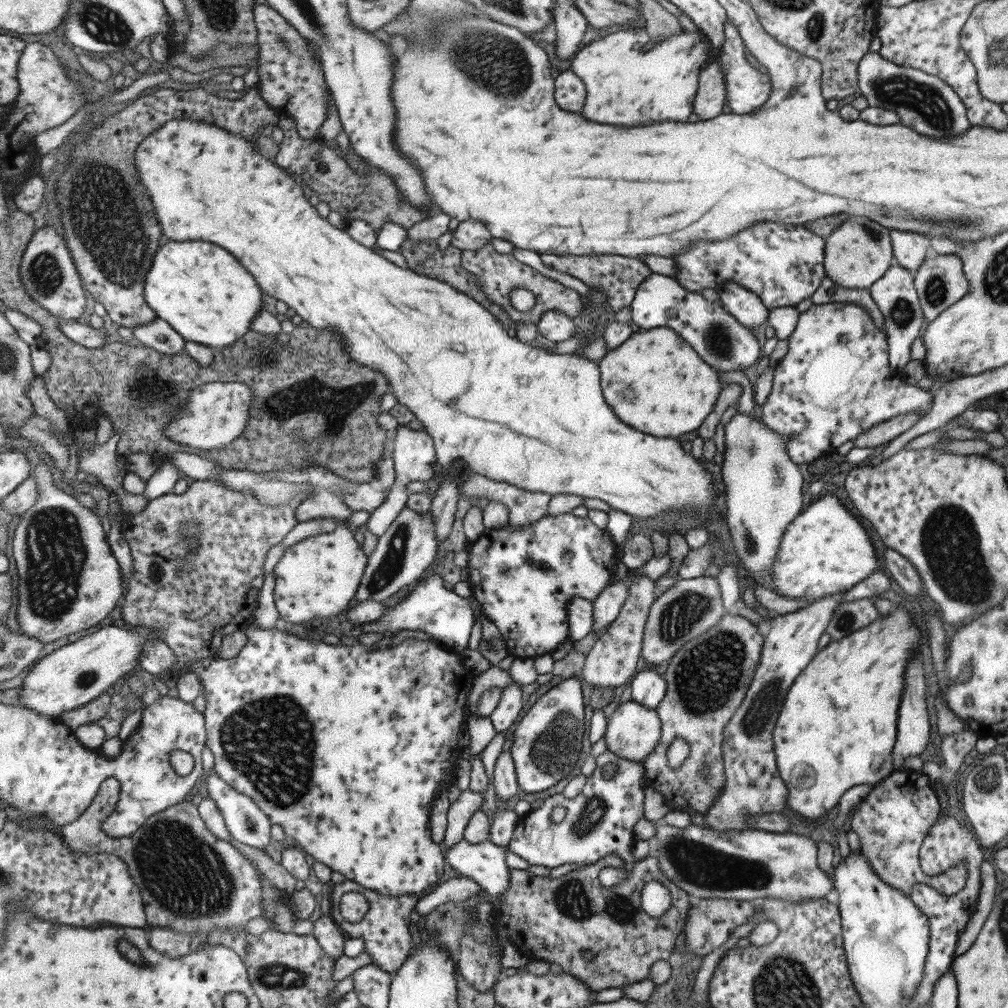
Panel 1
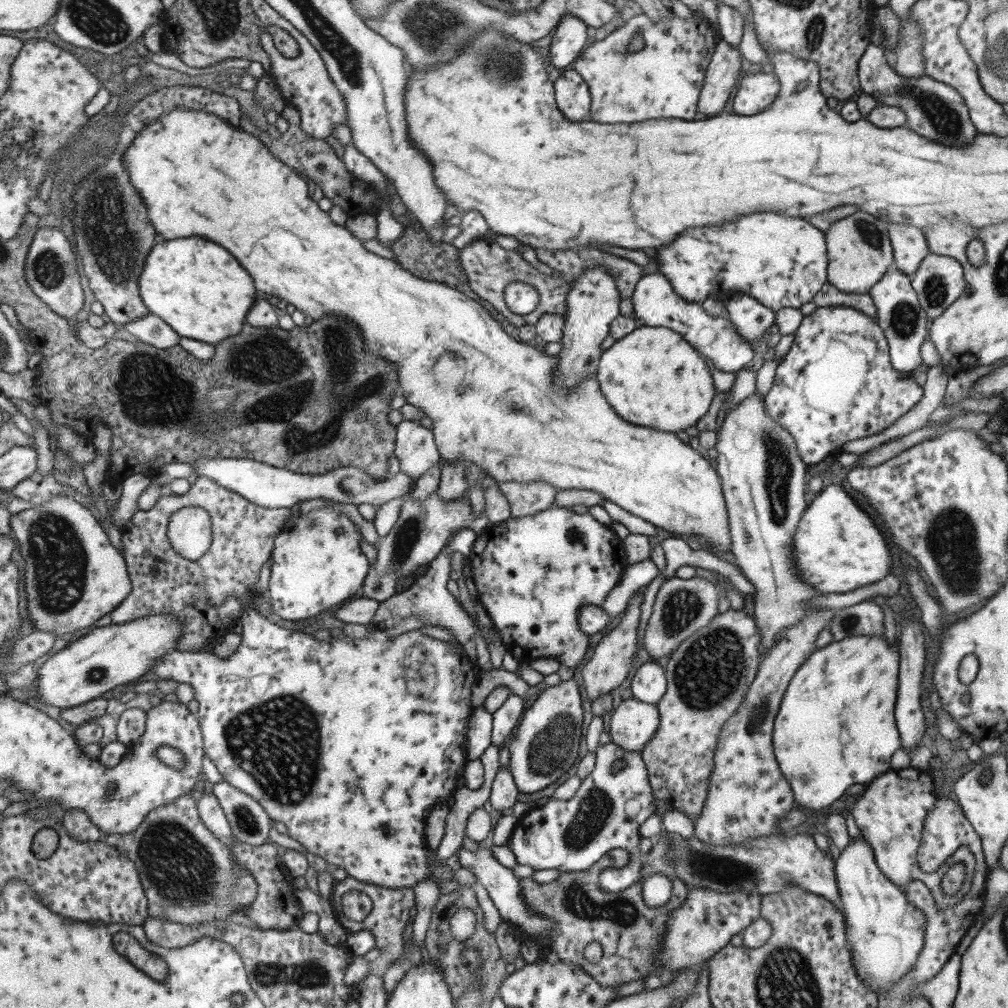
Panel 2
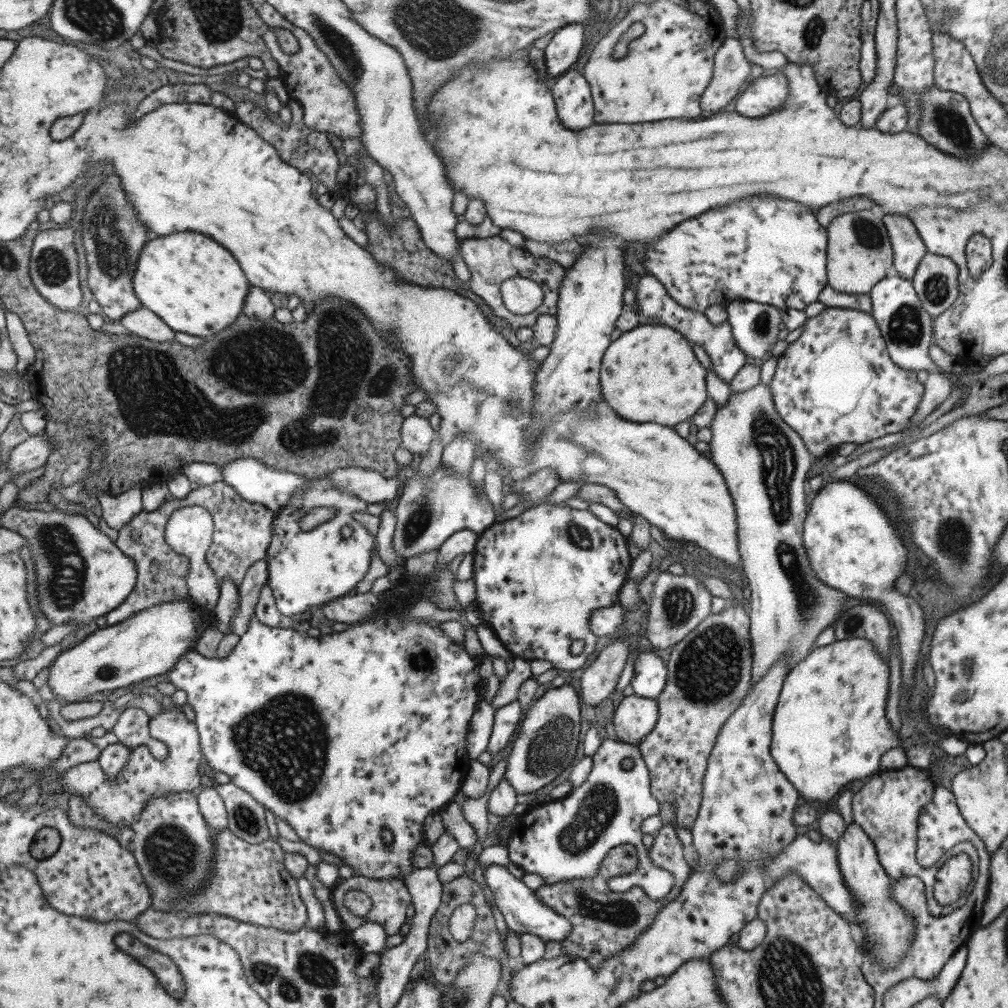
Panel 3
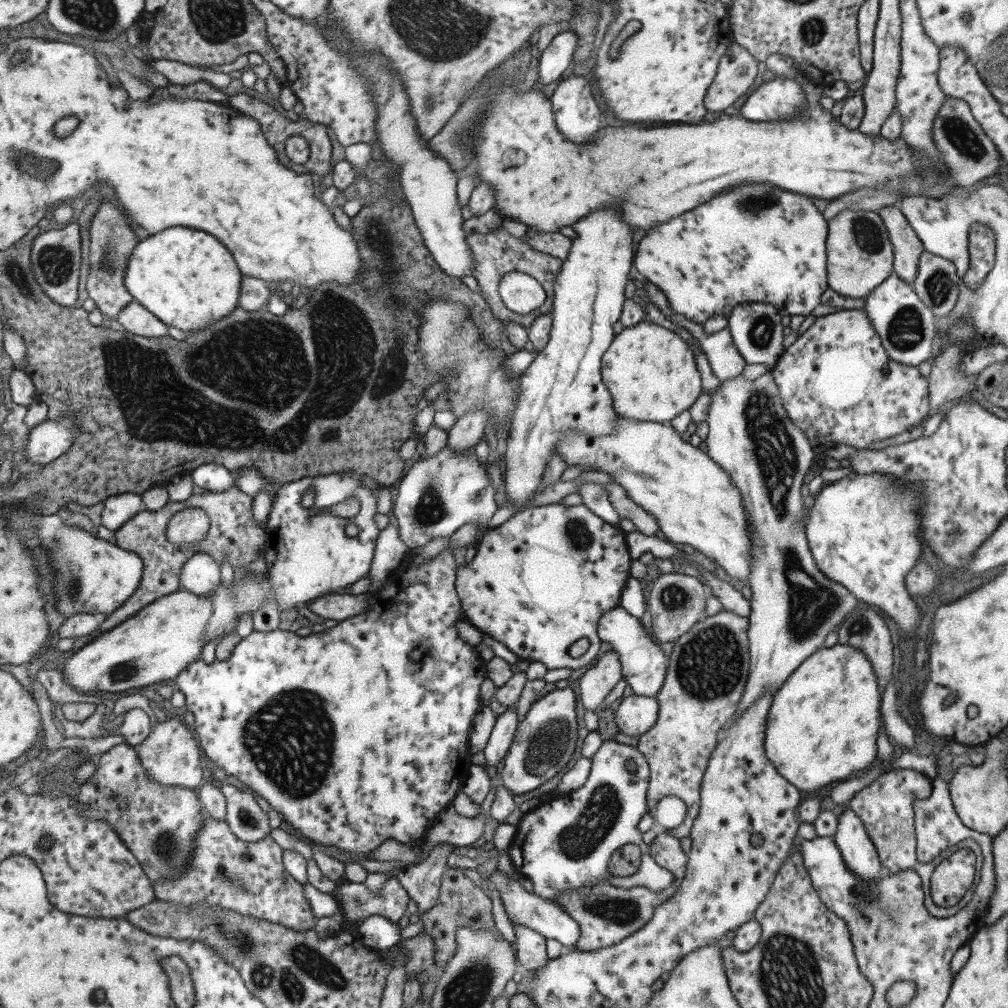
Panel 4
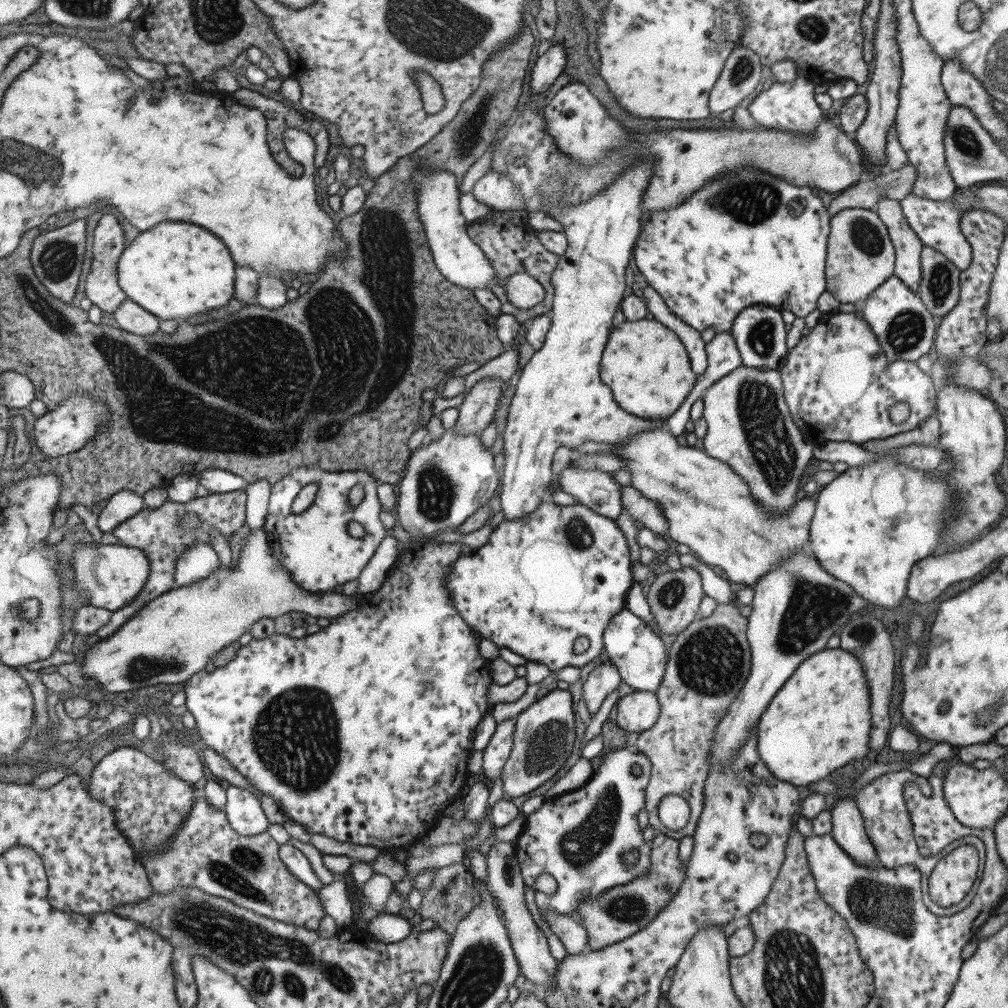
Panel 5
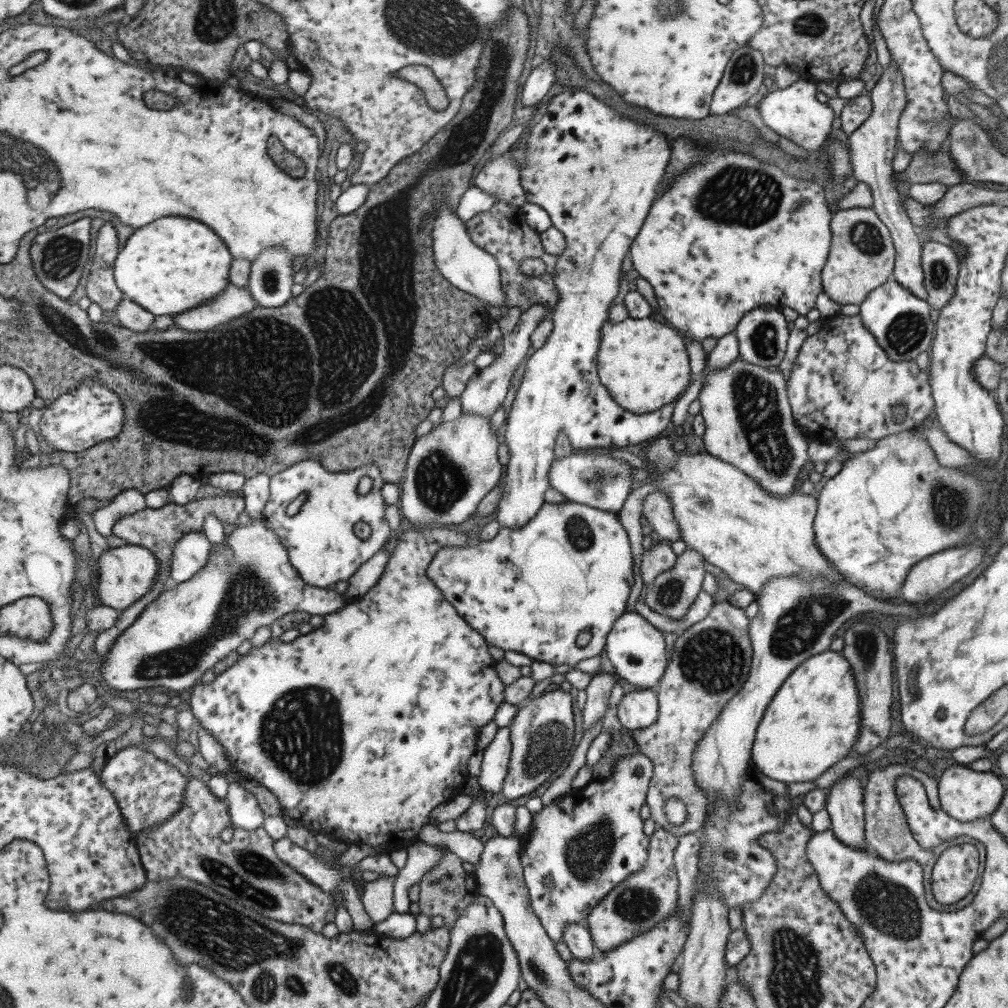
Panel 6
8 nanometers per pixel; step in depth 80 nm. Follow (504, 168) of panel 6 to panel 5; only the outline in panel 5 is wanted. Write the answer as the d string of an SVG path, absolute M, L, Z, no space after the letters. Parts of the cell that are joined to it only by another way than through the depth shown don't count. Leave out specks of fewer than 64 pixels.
M490 170L481 177L471 190L479 202L494 210L522 210L521 197L508 176Z

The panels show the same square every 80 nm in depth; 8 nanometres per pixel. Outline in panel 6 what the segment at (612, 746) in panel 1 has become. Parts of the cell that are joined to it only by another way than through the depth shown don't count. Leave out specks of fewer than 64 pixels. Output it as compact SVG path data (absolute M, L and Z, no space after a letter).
M652 688L625 693L616 707L616 715L627 732L648 727L656 721L658 702Z

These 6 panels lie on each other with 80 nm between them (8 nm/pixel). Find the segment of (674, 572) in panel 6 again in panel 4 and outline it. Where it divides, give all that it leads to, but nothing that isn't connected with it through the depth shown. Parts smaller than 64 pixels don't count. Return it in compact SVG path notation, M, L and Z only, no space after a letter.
M669 572L658 578L651 584L649 596L647 596L646 609L651 615L650 636L657 642L674 642L682 634L685 634L696 622L705 615L705 592L703 585L693 576Z

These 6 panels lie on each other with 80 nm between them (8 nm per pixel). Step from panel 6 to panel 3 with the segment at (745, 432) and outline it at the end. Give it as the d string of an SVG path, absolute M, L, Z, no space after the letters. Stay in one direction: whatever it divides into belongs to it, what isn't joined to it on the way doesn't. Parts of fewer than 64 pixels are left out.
M757 384L741 393L730 392L725 405L716 408L709 426L711 438L710 460L723 475L726 489L732 498L736 516L737 552L740 573L750 590L749 636L752 642L752 669L750 688L762 678L779 658L785 658L786 669L791 670L799 660L810 653L815 637L843 611L849 596L825 586L810 569L801 542L805 512L803 483L812 459L801 437L783 422L771 401L769 386Z

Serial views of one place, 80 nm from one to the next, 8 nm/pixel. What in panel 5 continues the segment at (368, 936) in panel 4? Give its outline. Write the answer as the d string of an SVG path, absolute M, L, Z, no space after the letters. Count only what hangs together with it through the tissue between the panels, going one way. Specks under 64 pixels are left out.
M383 913L371 915L367 930L375 940L393 944L405 940L414 931L414 926L402 914Z

